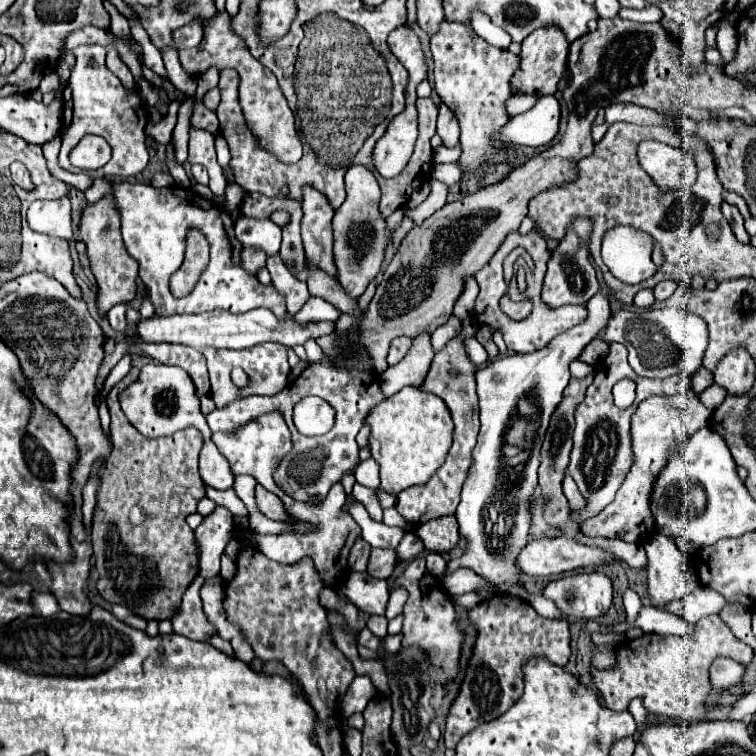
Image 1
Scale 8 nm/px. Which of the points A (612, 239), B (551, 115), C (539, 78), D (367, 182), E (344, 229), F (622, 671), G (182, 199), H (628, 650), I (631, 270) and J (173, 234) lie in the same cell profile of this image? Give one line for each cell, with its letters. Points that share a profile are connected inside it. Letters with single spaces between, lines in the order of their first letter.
A I
B
C
D E
F H
G J

